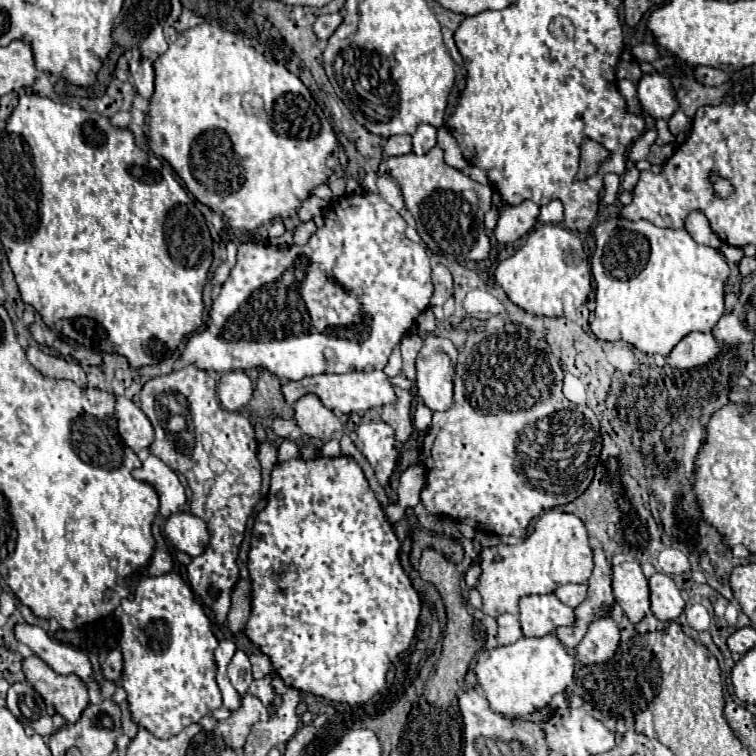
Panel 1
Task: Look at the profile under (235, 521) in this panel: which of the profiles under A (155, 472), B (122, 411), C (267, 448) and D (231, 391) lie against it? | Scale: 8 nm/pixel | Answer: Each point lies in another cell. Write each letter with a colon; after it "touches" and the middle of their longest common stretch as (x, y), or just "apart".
A: touches (162, 461)
B: touches (151, 426)
C: touches (260, 470)
D: touches (220, 402)

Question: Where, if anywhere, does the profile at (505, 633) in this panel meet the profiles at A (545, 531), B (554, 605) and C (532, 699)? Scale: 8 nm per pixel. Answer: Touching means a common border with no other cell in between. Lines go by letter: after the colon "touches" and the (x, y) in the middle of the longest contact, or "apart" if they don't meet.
A: touches (508, 612)
B: touches (520, 625)
C: touches (511, 643)

